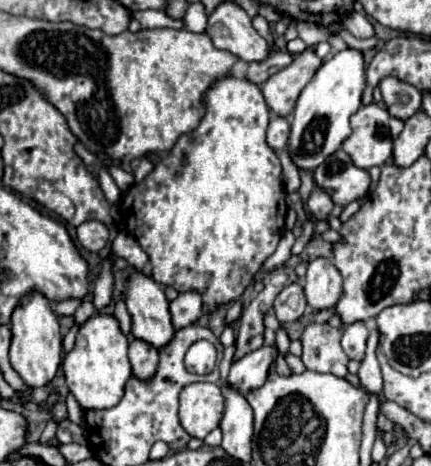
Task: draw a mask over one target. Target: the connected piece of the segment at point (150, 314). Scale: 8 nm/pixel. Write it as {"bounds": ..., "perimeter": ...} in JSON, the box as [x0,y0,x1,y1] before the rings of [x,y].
{"bounds":[127,274,175,348],"perimeter":[[[133,274],[127,280],[127,310],[131,314],[131,334],[151,346],[165,348],[175,328],[171,324],[169,302],[161,286],[145,274]]]}

